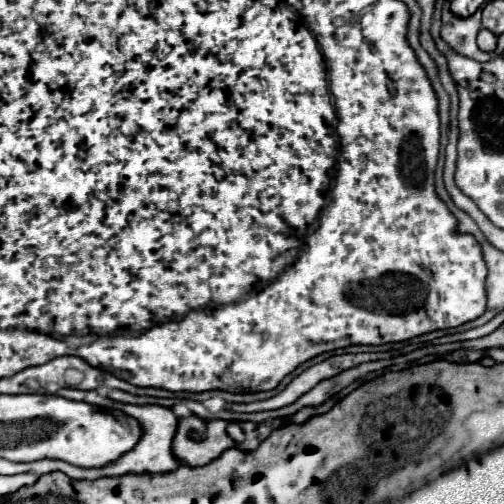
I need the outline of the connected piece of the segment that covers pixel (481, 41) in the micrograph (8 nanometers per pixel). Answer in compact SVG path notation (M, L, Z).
M481 29L479 35L477 35L477 45L481 51L487 51L487 53L493 53L495 45L497 45L497 37L493 33L489 33L487 29Z

